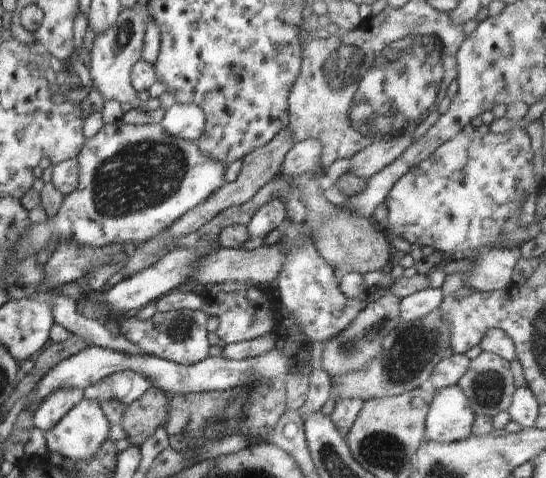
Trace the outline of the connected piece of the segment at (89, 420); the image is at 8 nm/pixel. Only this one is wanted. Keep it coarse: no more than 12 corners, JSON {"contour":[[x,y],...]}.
{"contour":[[83,397],[44,432],[47,450],[88,461],[108,439],[100,403]]}

